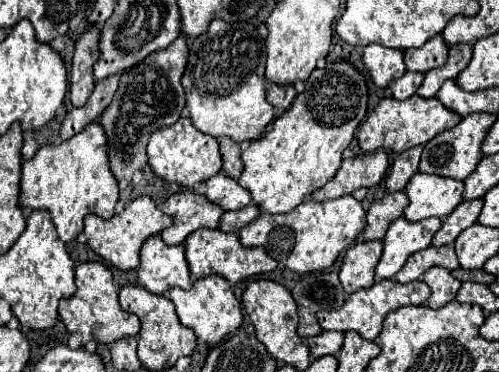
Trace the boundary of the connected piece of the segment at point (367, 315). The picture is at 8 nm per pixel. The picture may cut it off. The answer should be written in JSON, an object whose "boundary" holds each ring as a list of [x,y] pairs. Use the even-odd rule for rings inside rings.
{"boundary":[[[383,279],[379,283],[373,283],[367,289],[351,293],[349,299],[343,303],[343,307],[339,311],[319,311],[317,319],[319,319],[319,325],[323,329],[343,331],[343,333],[345,331],[357,331],[361,337],[373,341],[381,333],[381,323],[383,323],[383,319],[389,311],[395,311],[403,305],[423,305],[429,299],[429,295],[431,295],[431,289],[423,281],[401,285],[393,279]]]}

